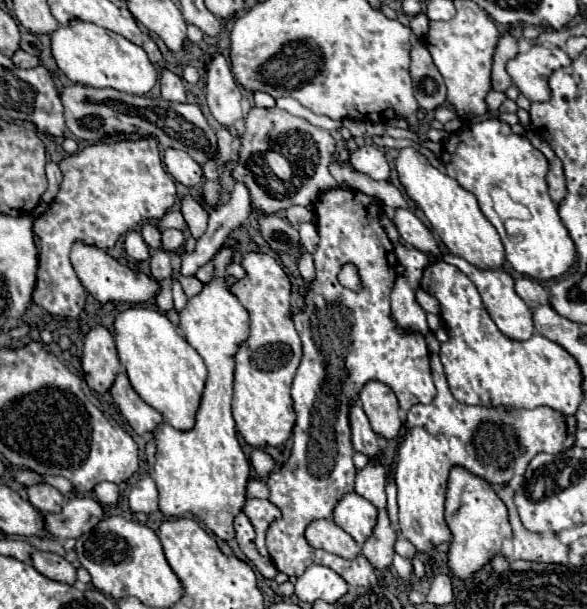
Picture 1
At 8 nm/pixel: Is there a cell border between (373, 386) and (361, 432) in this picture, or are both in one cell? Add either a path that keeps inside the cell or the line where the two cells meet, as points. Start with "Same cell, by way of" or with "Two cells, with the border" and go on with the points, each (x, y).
Two cells, with the border (357, 399), (359, 399), (359, 403), (362, 403), (362, 408), (370, 421), (372, 430), (380, 437)

